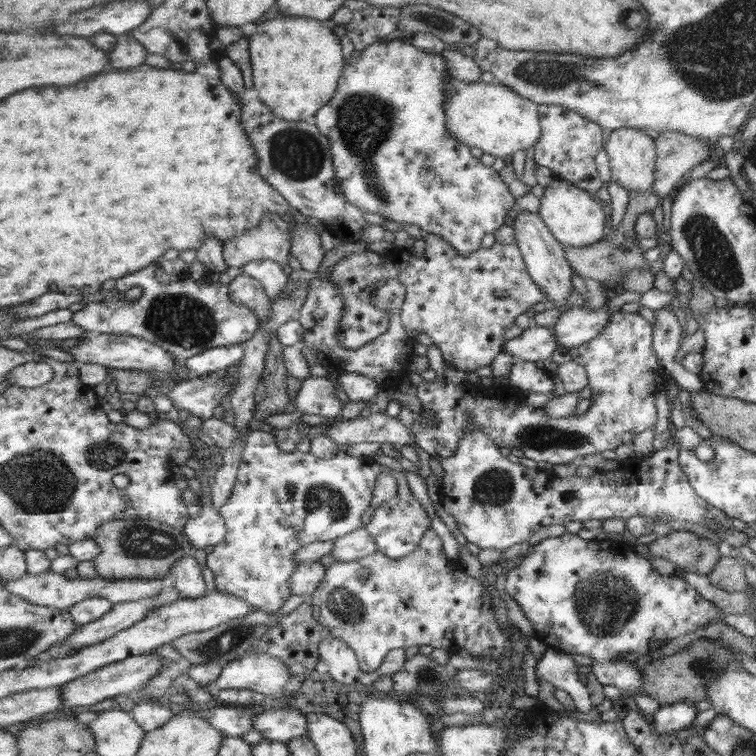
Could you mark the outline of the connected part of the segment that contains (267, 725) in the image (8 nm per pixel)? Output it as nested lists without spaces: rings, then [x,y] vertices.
[[[267,706],[257,714],[255,730],[261,732],[264,739],[287,743],[309,734],[309,719],[295,707],[275,709]]]

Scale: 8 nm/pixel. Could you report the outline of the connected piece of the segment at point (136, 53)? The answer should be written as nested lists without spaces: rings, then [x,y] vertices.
[[[133,33],[118,35],[115,48],[109,51],[112,58],[111,68],[135,68],[145,64],[149,51]]]

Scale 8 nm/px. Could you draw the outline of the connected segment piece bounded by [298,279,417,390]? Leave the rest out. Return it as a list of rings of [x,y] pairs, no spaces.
[[[331,279],[311,280],[310,292],[302,308],[303,311],[298,319],[305,330],[303,345],[317,353],[322,353],[328,360],[330,367],[339,373],[357,372],[364,374],[375,379],[384,390],[397,388],[404,379],[408,378],[409,364],[413,360],[413,348],[415,348],[417,340],[409,336],[402,321],[393,322],[388,332],[376,340],[357,350],[350,350],[339,342],[339,326],[341,326],[341,320],[344,319],[346,301],[336,282]]]

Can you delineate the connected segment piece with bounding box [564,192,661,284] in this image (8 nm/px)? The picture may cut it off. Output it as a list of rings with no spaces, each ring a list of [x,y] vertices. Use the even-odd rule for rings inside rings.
[[[627,192],[627,196],[628,202],[622,220],[615,230],[609,229],[605,239],[598,240],[595,244],[577,248],[564,246],[565,258],[569,265],[573,265],[574,273],[577,273],[578,276],[594,279],[599,283],[609,281],[609,283],[614,284],[621,283],[622,278],[620,277],[631,272],[631,270],[649,269],[649,263],[643,257],[644,250],[633,241],[639,237],[633,228],[635,228],[635,218],[639,214],[647,210],[658,210],[661,198],[655,194],[639,194],[639,192]],[[623,242],[627,242],[625,247],[621,245]]]

